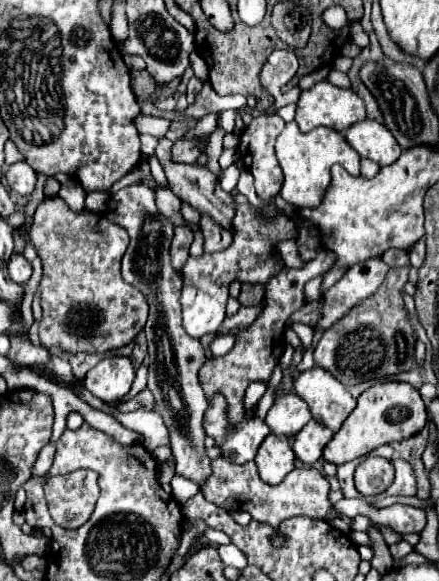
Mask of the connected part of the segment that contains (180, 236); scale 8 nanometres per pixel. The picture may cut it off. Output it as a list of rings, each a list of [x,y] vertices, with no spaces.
[[[187,225],[175,227],[175,237],[171,241],[169,255],[171,255],[173,269],[179,271],[179,273],[181,273],[181,267],[185,265],[185,261],[189,259],[189,247],[191,247],[193,239],[195,239],[195,235],[193,235],[193,231]]]

